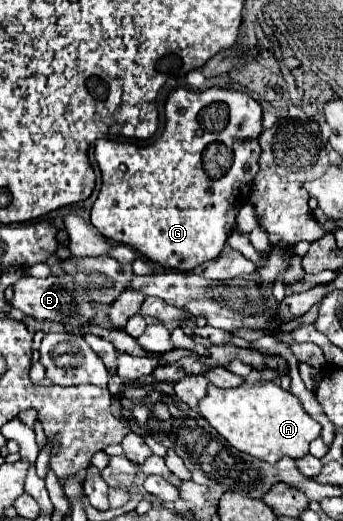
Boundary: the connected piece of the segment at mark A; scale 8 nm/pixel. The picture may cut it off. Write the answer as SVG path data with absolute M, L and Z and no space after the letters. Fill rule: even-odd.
M244 383L236 389L206 387L206 397L198 403L200 415L238 451L250 453L268 463L282 457L300 459L308 453L310 441L320 437L322 425L316 423L300 405L300 401L276 383Z

